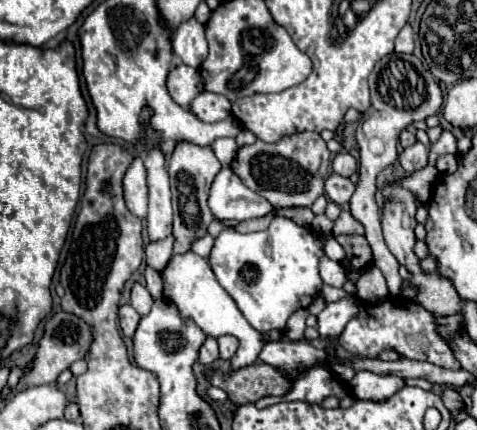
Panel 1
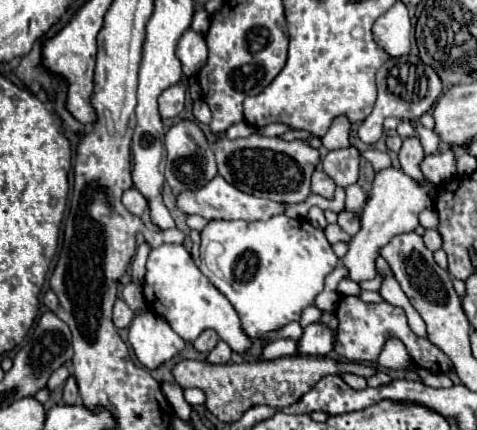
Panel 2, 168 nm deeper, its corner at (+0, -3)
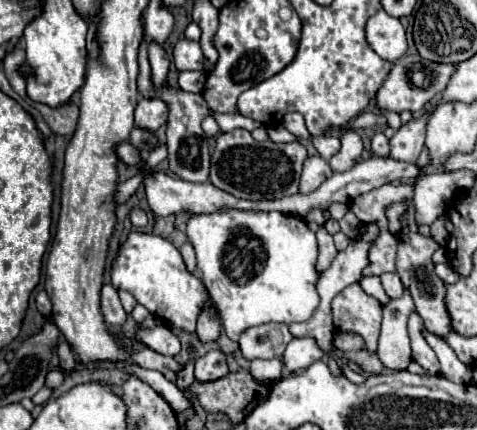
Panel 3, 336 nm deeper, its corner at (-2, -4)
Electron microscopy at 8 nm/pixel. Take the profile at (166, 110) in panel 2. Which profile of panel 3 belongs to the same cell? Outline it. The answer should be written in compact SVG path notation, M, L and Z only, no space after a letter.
M141 98L135 108L135 126L141 130L155 132L161 124L167 122L167 106L161 98Z

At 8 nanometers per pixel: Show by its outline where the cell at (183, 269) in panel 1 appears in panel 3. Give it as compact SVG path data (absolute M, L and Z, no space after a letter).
M129 232L127 240L119 246L119 254L111 264L111 286L115 290L131 292L135 296L135 300L139 304L143 304L151 314L157 314L161 322L167 322L173 328L181 328L185 332L195 332L195 322L197 322L199 310L213 304L211 298L207 296L203 282L187 272L179 250L169 240L155 236L155 234L147 234L147 232Z

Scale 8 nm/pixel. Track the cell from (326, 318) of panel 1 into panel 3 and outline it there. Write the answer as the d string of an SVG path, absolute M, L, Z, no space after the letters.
M293 338L287 344L287 350L283 352L283 366L287 372L299 372L305 370L307 366L311 366L313 362L321 360L325 354L319 350L319 346L315 344L315 340L311 338Z

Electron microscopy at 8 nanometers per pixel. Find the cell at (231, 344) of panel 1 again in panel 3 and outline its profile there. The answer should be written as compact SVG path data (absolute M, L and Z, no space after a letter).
M211 350L205 356L197 358L197 362L195 362L195 378L197 378L197 382L219 380L219 378L223 378L227 374L229 374L229 368L227 368L225 354L221 350Z

